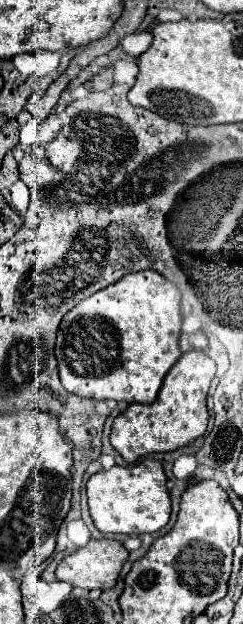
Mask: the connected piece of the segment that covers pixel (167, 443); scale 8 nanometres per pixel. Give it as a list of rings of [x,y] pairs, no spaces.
[[[203,350],[183,352],[181,358],[173,364],[173,368],[167,372],[155,402],[151,402],[151,404],[129,404],[127,410],[121,412],[115,418],[113,430],[111,430],[111,444],[113,444],[113,448],[123,456],[125,462],[133,464],[141,456],[147,456],[147,454],[153,454],[153,452],[177,450],[177,448],[187,446],[191,440],[203,436],[205,430],[207,430],[207,420],[209,420],[205,398],[207,398],[207,390],[209,390],[209,384],[211,384],[213,376],[215,376],[215,362]]]

